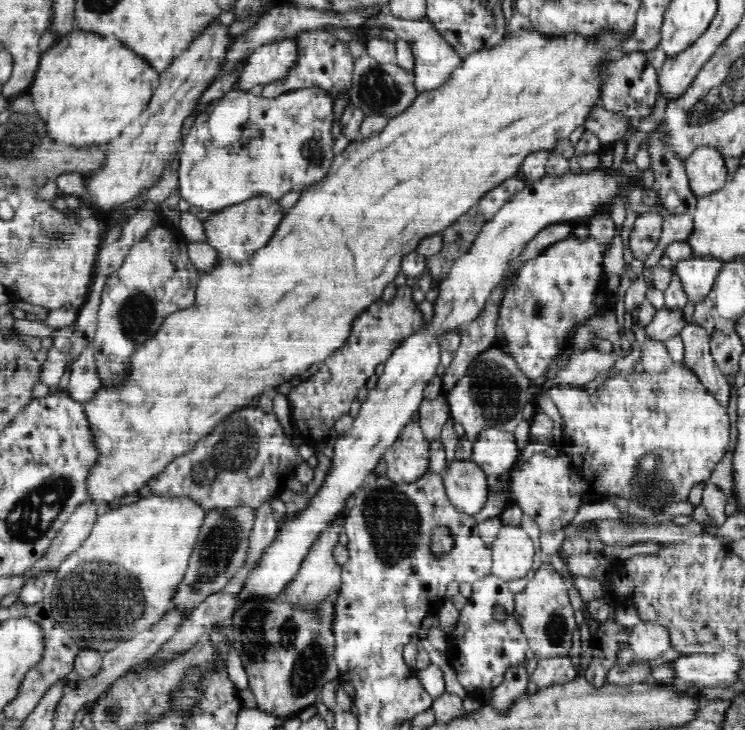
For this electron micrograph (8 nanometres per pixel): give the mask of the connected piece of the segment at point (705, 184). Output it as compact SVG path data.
M711 147L698 149L685 162L690 190L697 200L711 196L724 188L728 171L724 159Z

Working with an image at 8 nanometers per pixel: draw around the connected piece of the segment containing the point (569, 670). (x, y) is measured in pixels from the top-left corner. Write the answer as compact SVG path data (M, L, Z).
M568 652L554 658L542 658L537 662L537 669L529 676L527 692L540 690L541 687L570 682L576 674L576 666Z

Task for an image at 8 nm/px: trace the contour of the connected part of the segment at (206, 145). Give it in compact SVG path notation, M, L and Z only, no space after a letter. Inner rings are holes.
M243 87L225 91L226 100L246 98L249 116L238 140L220 146L210 132L210 114L204 108L198 109L192 117L187 134L184 136L178 161L178 178L181 196L188 202L212 210L250 201L254 197L268 197L278 202L288 192L306 192L312 185L327 176L335 161L334 143L336 138L332 127L336 121L335 102L328 91L318 88L296 89L268 98L267 95L254 94Z

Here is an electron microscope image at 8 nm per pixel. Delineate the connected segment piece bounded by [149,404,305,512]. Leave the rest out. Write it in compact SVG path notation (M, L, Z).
M258 404L254 408L232 411L206 438L196 444L196 448L176 457L164 469L164 474L152 479L149 485L156 495L190 495L208 512L240 509L256 512L280 493L287 480L295 478L296 471L304 462L298 451L296 435L286 433L274 411L266 411Z

